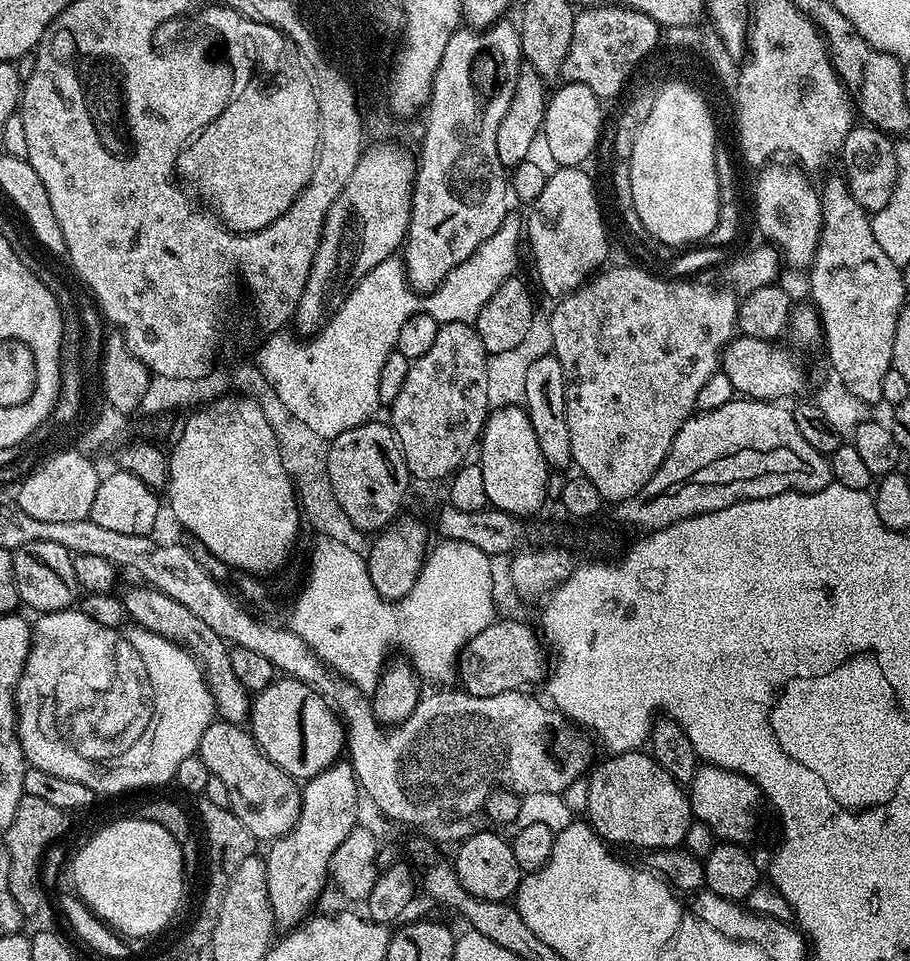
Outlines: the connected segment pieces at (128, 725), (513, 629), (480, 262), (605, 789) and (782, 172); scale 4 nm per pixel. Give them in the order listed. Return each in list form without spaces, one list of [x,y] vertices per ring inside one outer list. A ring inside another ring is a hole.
[[[65,610],[45,612],[35,617],[32,624],[32,645],[28,656],[24,659],[24,673],[16,683],[16,733],[24,751],[25,761],[38,770],[46,770],[46,774],[58,774],[58,778],[70,778],[74,782],[82,782],[82,786],[90,786],[98,794],[104,792],[128,792],[131,788],[152,788],[155,784],[175,781],[178,766],[185,758],[197,755],[202,736],[206,728],[214,721],[216,706],[208,689],[204,674],[195,657],[183,650],[173,641],[168,641],[156,633],[148,632],[139,626],[132,626],[129,632],[120,628],[102,626],[102,622],[94,622],[85,612]]]
[[[497,619],[482,634],[474,634],[458,661],[458,680],[464,683],[463,691],[472,696],[493,696],[528,686],[524,684],[536,684],[539,680],[541,683],[546,676],[546,648],[538,639],[537,629],[533,625],[532,628],[520,620]]]
[[[510,214],[502,222],[497,232],[478,248],[475,254],[460,262],[460,265],[445,278],[439,288],[423,297],[423,311],[440,324],[462,322],[472,324],[482,314],[486,302],[494,298],[494,290],[502,286],[504,280],[517,275],[516,263],[520,260],[520,242],[522,246],[522,220],[516,214]]]
[[[647,751],[617,752],[607,758],[586,780],[587,823],[612,846],[625,844],[643,850],[681,847],[686,830],[694,823],[689,793]]]
[[[769,162],[763,165],[760,177],[756,180],[756,224],[760,227],[760,232],[765,236],[767,243],[771,245],[771,247],[775,248],[777,252],[780,253],[783,263],[785,265],[788,264],[792,268],[804,268],[803,270],[811,269],[812,259],[814,258],[814,254],[816,253],[816,247],[818,246],[818,242],[820,241],[820,231],[822,230],[822,206],[820,205],[820,194],[817,188],[817,185],[812,185],[810,181],[808,181],[809,173],[805,171],[805,169],[797,166],[795,163],[787,162],[788,164],[776,164],[780,162]]]

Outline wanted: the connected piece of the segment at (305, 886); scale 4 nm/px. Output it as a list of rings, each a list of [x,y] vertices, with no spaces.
[[[348,762],[323,768],[303,785],[298,822],[285,836],[271,841],[269,848],[272,849],[266,852],[270,906],[281,929],[297,927],[313,911],[312,903],[319,898],[324,883],[329,883],[328,867],[334,850],[338,850],[338,846],[346,842],[346,834],[358,826],[360,800],[362,793],[356,782],[356,772]]]

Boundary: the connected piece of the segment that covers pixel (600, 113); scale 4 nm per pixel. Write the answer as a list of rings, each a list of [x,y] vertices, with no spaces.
[[[567,82],[556,93],[549,95],[544,110],[542,140],[548,143],[548,152],[561,168],[574,168],[587,165],[596,143],[600,140],[600,131],[604,128],[604,108],[602,98],[590,90],[590,86]]]

